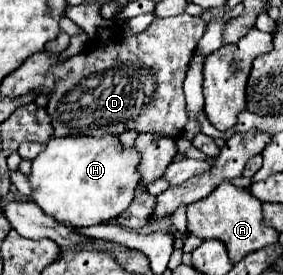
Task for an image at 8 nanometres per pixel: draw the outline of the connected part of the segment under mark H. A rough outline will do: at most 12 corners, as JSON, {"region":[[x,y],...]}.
{"region":[[113,135],[51,137],[29,199],[67,227],[109,223],[139,185]]}

